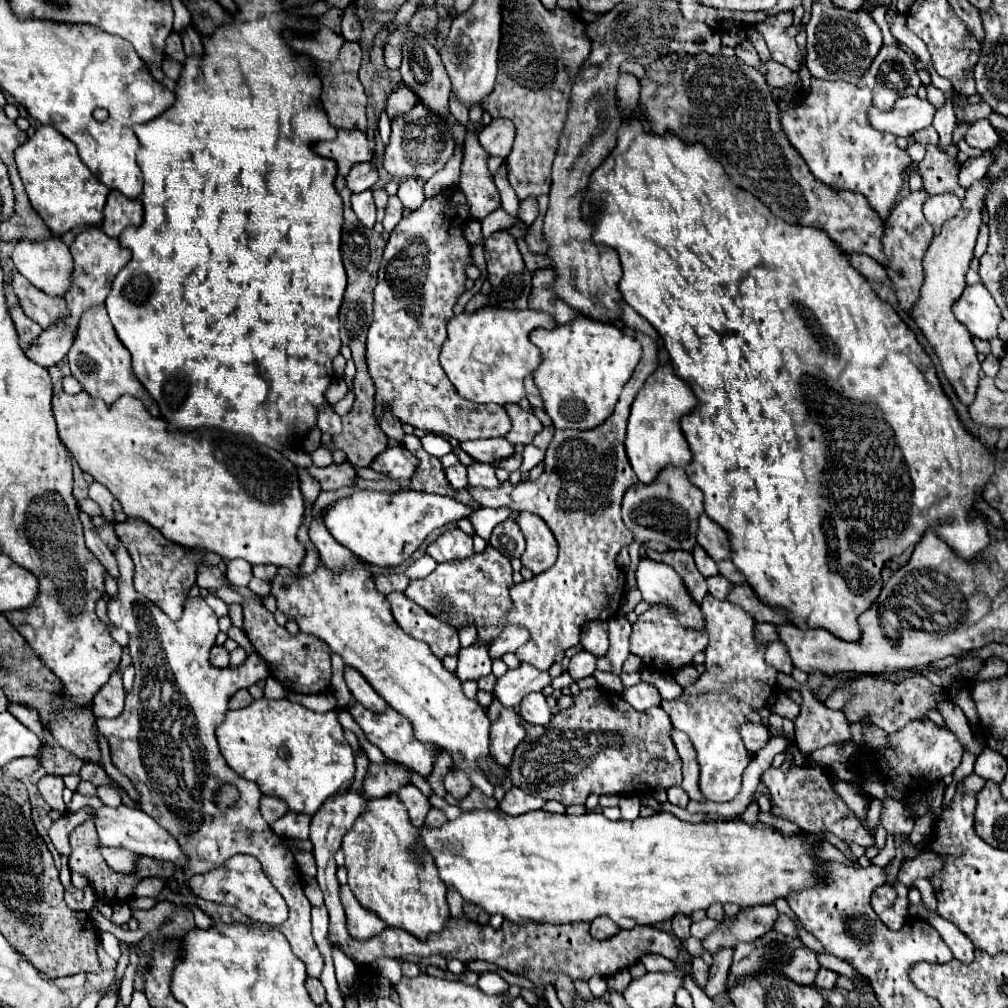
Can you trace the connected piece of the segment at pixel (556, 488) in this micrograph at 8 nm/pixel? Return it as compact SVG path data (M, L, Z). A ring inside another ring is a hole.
M636 333L636 339L642 343L642 359L636 367L636 371L632 373L632 379L624 385L620 401L616 403L614 413L598 427L588 429L588 431L554 431L554 437L546 449L546 457L544 457L544 473L536 479L536 481L520 481L518 485L510 485L508 481L502 483L498 489L474 489L468 487L468 491L472 493L472 497L482 505L482 507L506 507L512 509L516 513L528 511L534 513L538 517L542 517L546 521L546 525L550 527L550 531L554 533L556 541L558 541L558 561L544 573L532 577L530 581L522 581L522 583L514 583L510 587L510 597L512 597L512 607L510 611L506 611L506 625L520 625L530 633L528 643L524 643L522 647L518 647L516 657L520 661L526 661L538 669L548 669L554 663L554 657L562 651L566 651L568 647L574 647L580 643L580 627L586 621L592 619L610 619L618 609L620 609L620 599L624 595L622 591L622 573L616 567L616 555L624 545L630 545L634 539L634 533L622 523L620 517L620 503L624 497L624 491L628 487L632 487L634 483L638 483L638 477L634 475L626 451L624 451L624 435L626 435L626 425L628 425L628 413L630 413L630 405L636 399L636 393L642 389L644 381L656 371L658 367L658 355L656 355L656 343L644 335L644 333ZM596 481L610 481L610 485L602 485L600 489L594 487L594 495L602 495L606 493L606 501L600 503L598 509L594 507L584 507L584 503L576 509L576 499L580 497L580 493L584 493L584 489L592 489L592 485Z

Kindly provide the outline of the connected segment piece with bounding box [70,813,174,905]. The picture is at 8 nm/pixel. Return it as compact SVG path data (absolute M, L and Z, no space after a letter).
M90 813L88 819L86 819L82 825L78 825L78 827L70 833L70 847L72 847L70 871L84 875L84 877L90 881L92 889L100 889L100 895L96 895L96 897L98 897L100 903L106 903L106 905L118 905L118 903L130 901L130 899L134 897L136 885L138 885L142 879L146 879L148 875L150 875L150 877L156 877L156 875L158 875L158 877L162 877L162 879L170 879L170 877L174 875L174 869L172 869L170 865L152 861L152 859L148 859L148 857L140 857L140 859L136 861L136 869L134 869L132 873L128 873L128 875L116 873L112 867L108 867L108 863L104 863L104 859L102 859L102 853L98 851L98 835L96 835L96 831L94 831L94 813Z

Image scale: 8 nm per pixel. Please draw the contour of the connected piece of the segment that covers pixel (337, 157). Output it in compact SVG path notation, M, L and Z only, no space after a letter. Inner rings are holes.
M340 129L334 141L318 141L314 143L314 151L322 157L334 159L338 163L338 173L346 177L348 169L354 163L372 159L372 143L358 129Z

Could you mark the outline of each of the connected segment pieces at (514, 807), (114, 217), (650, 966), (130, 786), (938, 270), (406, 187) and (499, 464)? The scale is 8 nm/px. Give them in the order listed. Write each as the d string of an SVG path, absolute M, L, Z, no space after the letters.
M512 787L504 799L500 801L500 809L508 815L522 815L522 813L530 813L530 811L538 811L546 805L546 801L542 797L534 797L524 793L518 787Z
M110 191L106 207L104 207L104 223L102 229L108 237L118 239L126 227L134 227L142 223L142 203L140 199L128 199L118 191Z
M644 955L642 959L640 959L642 963L644 963L644 967L646 967L646 971L660 971L660 973L672 973L672 971L676 971L678 967L676 967L676 963L672 963L672 961L666 961L664 957L658 957L658 955Z
M100 737L100 749L102 749L102 767L106 769L106 773L116 781L116 783L120 783L126 791L128 791L128 795L134 799L134 801L138 801L140 799L140 793L136 791L136 787L134 787L134 783L126 777L126 775L122 775L112 763L110 763L110 755L108 755L108 743L106 743L106 739L104 737Z
M986 179L980 181L980 183L974 183L970 189L966 189L966 199L964 199L958 215L952 217L950 221L946 221L942 225L940 235L932 239L932 243L930 243L930 247L928 247L924 259L922 259L924 285L920 289L920 299L918 299L918 303L914 303L914 307L910 311L912 319L922 329L928 343L936 351L948 381L956 389L956 395L968 405L972 403L972 399L976 395L980 361L978 361L978 351L972 343L972 335L954 317L952 305L958 301L958 297L962 295L962 291L966 287L964 275L966 275L970 259L974 255L978 229L982 225L980 209L984 207L984 197L986 197Z
M406 179L404 183L400 183L398 187L398 197L402 201L402 205L410 211L418 209L422 203L424 203L424 189L422 185L416 181L416 179Z
M514 454L506 459L500 459L493 462L496 469L502 468L509 473L519 469L522 463L522 455Z

